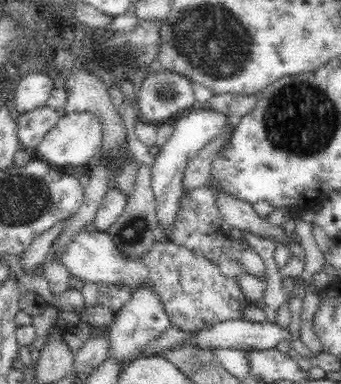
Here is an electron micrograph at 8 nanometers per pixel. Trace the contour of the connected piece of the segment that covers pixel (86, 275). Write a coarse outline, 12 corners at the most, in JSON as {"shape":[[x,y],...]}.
{"shape":[[83,229],[60,261],[84,283],[153,287],[187,333],[243,319],[249,299],[175,242],[123,256]]}

